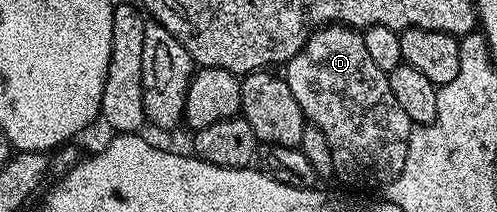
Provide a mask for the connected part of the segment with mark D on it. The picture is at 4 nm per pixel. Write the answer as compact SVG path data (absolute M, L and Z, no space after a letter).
M328 25L314 31L307 44L285 64L285 78L289 89L293 89L293 97L297 97L297 105L301 105L304 120L325 133L325 141L329 141L329 149L333 149L336 180L351 187L383 189L398 177L401 169L405 169L412 121L405 117L405 109L397 105L397 97L393 97L393 89L389 89L387 72L377 69L356 28Z

